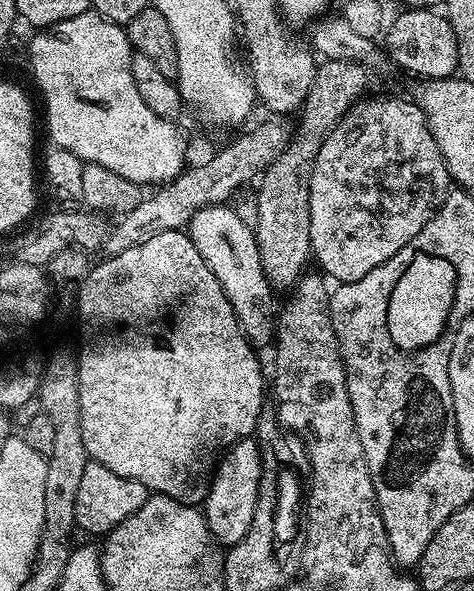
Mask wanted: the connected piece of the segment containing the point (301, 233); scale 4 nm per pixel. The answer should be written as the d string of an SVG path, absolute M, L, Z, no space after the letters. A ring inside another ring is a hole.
M321 60L316 66L314 83L310 83L310 95L306 95L304 106L298 110L300 123L296 129L294 127L288 145L278 155L278 159L274 159L274 163L270 163L270 167L266 167L258 178L260 186L257 187L256 198L254 198L258 218L258 224L255 226L258 255L262 255L262 267L266 271L269 283L277 290L284 288L287 290L295 286L305 272L304 264L312 257L312 244L310 243L312 163L318 159L318 151L322 143L326 143L330 131L338 127L338 123L347 115L353 104L365 96L364 88L368 85L368 77L370 77L369 70L358 62Z

